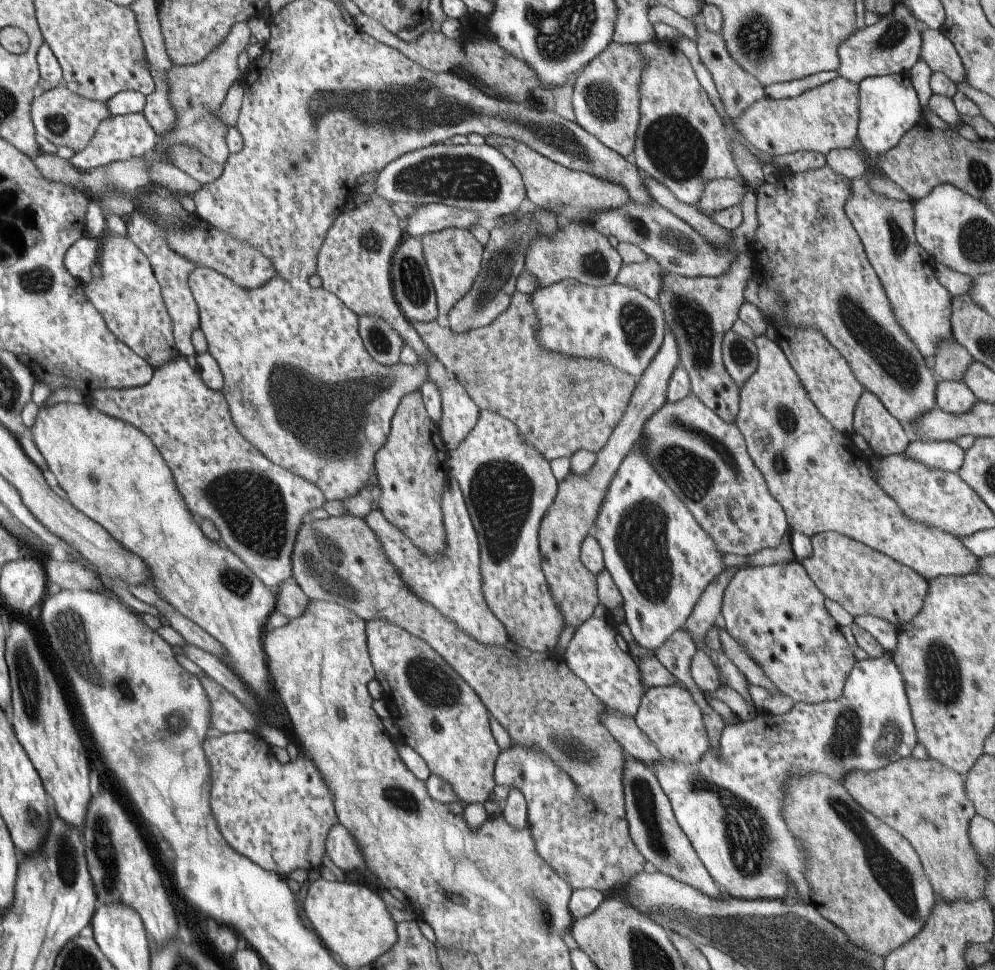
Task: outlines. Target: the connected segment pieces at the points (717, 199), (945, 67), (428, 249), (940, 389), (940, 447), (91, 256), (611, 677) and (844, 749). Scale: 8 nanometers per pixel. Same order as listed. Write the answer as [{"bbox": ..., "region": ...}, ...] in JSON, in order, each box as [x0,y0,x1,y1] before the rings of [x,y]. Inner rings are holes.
[{"bbox":[695,179,747,214],"region":[[[717,179],[707,182],[695,210],[704,214],[715,213],[721,209],[739,205],[747,185],[735,179]]]},{"bbox":[919,27,965,85],"region":[[[922,27],[920,31],[921,48],[919,59],[923,60],[932,72],[941,72],[954,85],[965,83],[965,70],[958,54],[948,38],[939,30]]]},{"bbox":[421,229,482,321],"region":[[[447,229],[421,236],[423,262],[427,266],[435,293],[438,317],[444,321],[447,312],[455,302],[459,302],[471,288],[475,276],[479,274],[482,263],[482,246],[468,230]]]},{"bbox":[934,382,977,414],"region":[[[938,382],[934,395],[936,407],[947,414],[967,414],[977,402],[975,394],[962,382]]]},{"bbox":[903,437,963,472],"region":[[[910,437],[909,446],[903,456],[921,462],[929,470],[956,472],[963,464],[963,450],[954,442],[923,442]]]},{"bbox":[64,237,101,284],"region":[[[81,237],[64,254],[65,270],[81,283],[87,284],[92,279],[90,268],[92,264],[99,262],[100,243],[101,240],[94,237]]]},{"bbox":[562,603,647,716],"region":[[[597,603],[591,616],[575,630],[562,657],[567,668],[580,678],[609,710],[613,709],[622,715],[626,713],[632,716],[647,688],[643,688],[643,682],[639,682],[639,666],[635,666],[634,659],[627,651],[617,648],[615,628],[614,619],[608,610]]]},{"bbox":[652,615,917,905],"region":[[[871,615],[853,617],[852,622],[877,640],[883,654],[867,660],[855,659],[845,677],[839,698],[815,706],[794,702],[793,708],[781,715],[757,711],[752,720],[725,725],[720,733],[718,748],[709,746],[695,764],[661,758],[652,765],[655,778],[666,794],[679,828],[723,895],[741,900],[783,900],[787,893],[786,883],[789,882],[794,886],[799,902],[809,905],[813,898],[811,884],[807,882],[811,854],[807,854],[803,838],[795,838],[795,834],[791,834],[783,822],[787,778],[825,774],[841,784],[851,770],[861,770],[865,774],[879,770],[899,758],[909,756],[917,744],[903,678],[893,662],[897,626]]]}]

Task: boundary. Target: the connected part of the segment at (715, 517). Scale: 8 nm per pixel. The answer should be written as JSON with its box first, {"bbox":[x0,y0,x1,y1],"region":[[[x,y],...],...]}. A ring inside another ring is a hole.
{"bbox":[633,394,789,556],"region":[[[691,394],[677,402],[665,402],[659,410],[655,410],[655,414],[645,420],[641,436],[633,442],[633,446],[637,446],[641,438],[645,442],[645,462],[653,466],[675,498],[685,504],[701,530],[705,530],[715,542],[715,550],[719,550],[719,554],[748,556],[757,550],[777,548],[781,544],[781,536],[789,530],[783,509],[771,498],[763,476],[747,454],[743,435],[735,424],[723,422]]]}

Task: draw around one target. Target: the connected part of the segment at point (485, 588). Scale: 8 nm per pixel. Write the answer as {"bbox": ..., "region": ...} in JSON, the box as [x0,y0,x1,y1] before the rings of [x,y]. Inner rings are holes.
{"bbox":[446,410,563,653],"region":[[[480,410],[473,430],[446,456],[450,478],[457,481],[479,544],[481,592],[487,608],[503,624],[508,640],[535,653],[555,652],[563,616],[547,588],[540,566],[537,529],[556,495],[557,483],[549,463],[533,446],[523,442],[519,430],[495,412]]]}

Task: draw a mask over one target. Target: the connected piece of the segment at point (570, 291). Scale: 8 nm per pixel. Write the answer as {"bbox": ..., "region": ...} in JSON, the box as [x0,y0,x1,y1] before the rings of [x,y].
{"bbox":[530,279,665,380],"region":[[[567,279],[539,287],[530,295],[531,306],[537,318],[535,342],[539,342],[539,346],[551,354],[563,354],[569,358],[593,358],[638,380],[661,346],[665,332],[663,310],[658,301],[647,298],[633,288],[621,286],[617,282],[607,286],[589,286]]]}

